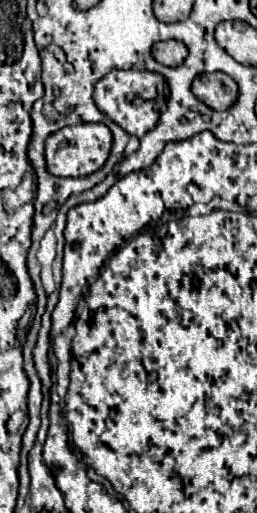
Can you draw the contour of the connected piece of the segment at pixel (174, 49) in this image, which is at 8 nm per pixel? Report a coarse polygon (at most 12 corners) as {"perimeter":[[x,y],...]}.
{"perimeter":[[158,41],[152,57],[166,67],[178,67],[188,55],[182,41]]}

